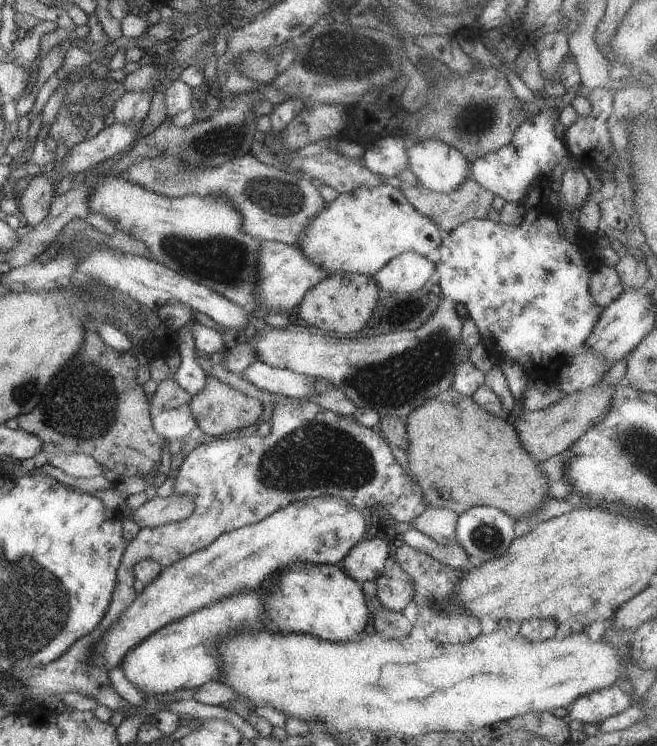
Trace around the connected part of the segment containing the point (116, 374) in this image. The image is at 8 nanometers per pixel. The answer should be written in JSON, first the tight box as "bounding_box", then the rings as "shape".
{"bounding_box":[18,328,165,484],"shape":[[[87,328],[85,342],[80,352],[74,356],[74,362],[64,366],[62,372],[54,376],[36,410],[18,417],[19,429],[38,436],[48,456],[56,453],[83,453],[94,458],[102,466],[104,479],[113,484],[130,476],[145,478],[159,468],[165,440],[154,431],[149,396],[137,380],[138,365],[136,356],[114,350],[102,341],[96,330]]]}

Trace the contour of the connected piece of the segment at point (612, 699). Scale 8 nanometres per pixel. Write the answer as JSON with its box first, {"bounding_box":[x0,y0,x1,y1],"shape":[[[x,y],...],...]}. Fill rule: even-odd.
{"bounding_box":[563,685,632,726],"shape":[[[613,685],[583,695],[564,709],[563,714],[568,714],[573,721],[600,726],[608,718],[625,712],[632,705],[632,698],[622,688]]]}

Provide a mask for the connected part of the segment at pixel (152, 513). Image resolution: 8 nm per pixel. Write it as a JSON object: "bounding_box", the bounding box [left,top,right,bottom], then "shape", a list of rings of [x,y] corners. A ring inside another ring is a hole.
{"bounding_box":[132,493,195,529],"shape":[[[172,493],[168,498],[156,496],[142,504],[132,516],[140,529],[160,527],[167,523],[176,523],[192,515],[195,510],[193,499],[189,495]]]}

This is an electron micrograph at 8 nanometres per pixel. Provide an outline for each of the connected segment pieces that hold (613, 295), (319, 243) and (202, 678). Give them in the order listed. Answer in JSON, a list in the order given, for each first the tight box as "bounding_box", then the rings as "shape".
[{"bounding_box":[589,265,625,310],"shape":[[[603,265],[594,271],[589,283],[589,290],[594,301],[604,310],[614,300],[617,300],[625,289],[615,268]]]},{"bounding_box":[296,183,442,277],"shape":[[[383,183],[375,188],[340,193],[315,216],[296,246],[330,275],[357,273],[372,277],[400,254],[413,251],[427,257],[440,247],[442,236],[437,224],[418,213],[402,190]]]},{"bounding_box":[120,587,268,695],"shape":[[[260,587],[245,589],[164,626],[126,654],[120,664],[126,679],[142,693],[154,695],[171,694],[220,681],[223,674],[223,660],[219,654],[221,643],[241,633],[266,630],[262,622],[268,610],[262,594]]]}]

